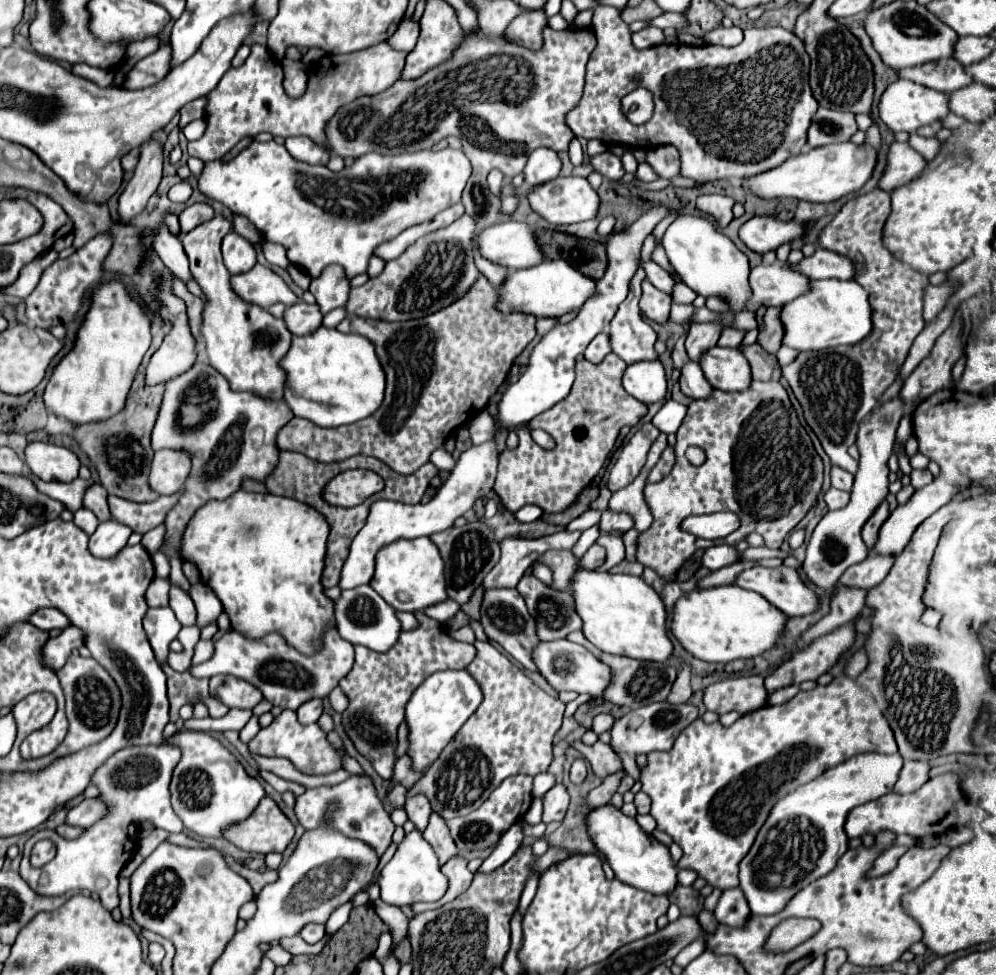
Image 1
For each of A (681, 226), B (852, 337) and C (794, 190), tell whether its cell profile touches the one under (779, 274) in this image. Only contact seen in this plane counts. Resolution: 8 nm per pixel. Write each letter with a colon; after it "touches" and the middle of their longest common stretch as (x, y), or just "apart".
A: touches (750, 288)
B: touches (799, 295)
C: apart

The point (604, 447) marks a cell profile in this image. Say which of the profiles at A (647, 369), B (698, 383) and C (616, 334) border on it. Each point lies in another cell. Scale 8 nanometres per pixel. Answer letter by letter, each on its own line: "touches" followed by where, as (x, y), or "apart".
A: touches (627, 391)
B: apart
C: touches (620, 356)

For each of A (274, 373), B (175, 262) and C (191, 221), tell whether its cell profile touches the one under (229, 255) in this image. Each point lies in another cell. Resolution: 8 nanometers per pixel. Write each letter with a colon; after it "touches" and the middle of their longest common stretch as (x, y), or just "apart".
A: touches (222, 255)
B: apart
C: apart

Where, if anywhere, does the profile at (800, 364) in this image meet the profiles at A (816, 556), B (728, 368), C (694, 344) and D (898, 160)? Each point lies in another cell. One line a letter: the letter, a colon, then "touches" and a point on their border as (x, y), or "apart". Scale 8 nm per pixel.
A: touches (864, 420)
B: apart
C: apart
D: touches (884, 190)

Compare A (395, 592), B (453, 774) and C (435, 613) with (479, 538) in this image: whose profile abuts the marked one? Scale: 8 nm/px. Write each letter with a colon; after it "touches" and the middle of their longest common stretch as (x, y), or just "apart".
A: touches (444, 565)
B: apart
C: touches (455, 601)

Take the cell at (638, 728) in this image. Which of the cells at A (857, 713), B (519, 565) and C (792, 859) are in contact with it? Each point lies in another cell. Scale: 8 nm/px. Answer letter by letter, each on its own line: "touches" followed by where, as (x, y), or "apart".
A: touches (675, 740)
B: apart
C: apart

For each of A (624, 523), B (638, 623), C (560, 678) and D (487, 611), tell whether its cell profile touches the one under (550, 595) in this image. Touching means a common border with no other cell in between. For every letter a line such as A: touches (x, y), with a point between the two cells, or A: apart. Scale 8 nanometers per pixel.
A: apart
B: touches (575, 610)
C: touches (554, 639)
D: touches (529, 612)

